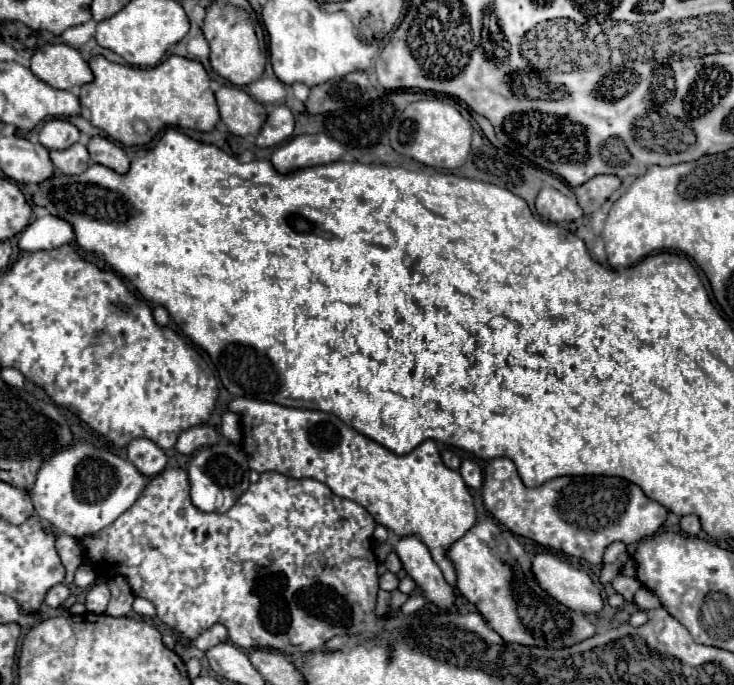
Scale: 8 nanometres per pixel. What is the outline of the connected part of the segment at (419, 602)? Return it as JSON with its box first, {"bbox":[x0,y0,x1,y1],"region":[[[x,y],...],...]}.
{"bbox":[402,594,426,616],"region":[[[414,594],[414,596],[410,596],[408,602],[402,606],[402,612],[404,612],[406,616],[408,616],[408,614],[414,614],[416,610],[424,608],[424,604],[426,604],[426,598],[424,598],[422,594]]]}

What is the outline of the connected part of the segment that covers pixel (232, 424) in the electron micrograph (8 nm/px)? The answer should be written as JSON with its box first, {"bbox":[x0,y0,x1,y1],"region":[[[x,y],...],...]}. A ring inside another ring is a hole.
{"bbox":[222,410,242,444],"region":[[[226,410],[222,414],[222,436],[232,442],[232,444],[238,444],[240,438],[242,438],[242,432],[240,432],[240,416],[236,416],[236,412],[230,412]]]}

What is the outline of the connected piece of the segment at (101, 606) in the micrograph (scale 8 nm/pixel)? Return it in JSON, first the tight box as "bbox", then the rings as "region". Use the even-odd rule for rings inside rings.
{"bbox":[86,584,110,614],"region":[[[94,584],[86,596],[86,610],[94,614],[104,614],[110,600],[110,588],[108,584]]]}

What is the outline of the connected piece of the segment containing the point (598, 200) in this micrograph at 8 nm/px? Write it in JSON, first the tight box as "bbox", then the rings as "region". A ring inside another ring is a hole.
{"bbox":[574,176,622,214],"region":[[[594,176],[586,184],[574,188],[574,194],[584,214],[592,214],[610,198],[614,190],[620,188],[620,184],[622,180],[618,176]]]}

